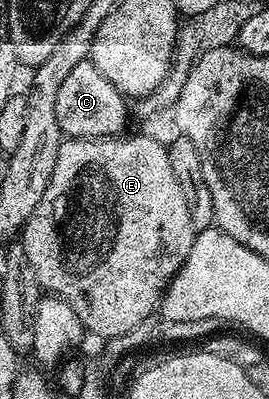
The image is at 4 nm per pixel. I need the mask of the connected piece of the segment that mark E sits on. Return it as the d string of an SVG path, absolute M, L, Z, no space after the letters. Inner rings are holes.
M74 137L62 140L59 147L59 159L55 159L55 171L51 171L51 183L47 183L47 191L43 191L43 199L35 207L31 219L27 219L24 229L19 234L19 243L27 255L27 264L35 271L35 279L39 279L42 290L46 294L61 297L79 315L79 323L90 334L101 339L123 335L131 327L138 326L147 316L158 312L161 299L169 282L183 267L187 255L191 251L195 231L191 227L191 211L187 211L187 199L183 199L183 187L179 187L179 179L175 179L175 171L171 171L171 159L168 148L160 145L153 137Z

